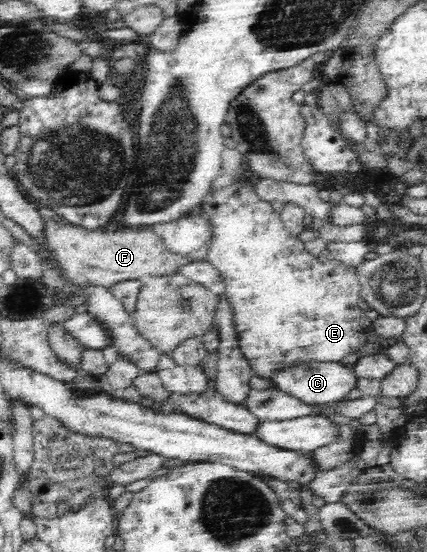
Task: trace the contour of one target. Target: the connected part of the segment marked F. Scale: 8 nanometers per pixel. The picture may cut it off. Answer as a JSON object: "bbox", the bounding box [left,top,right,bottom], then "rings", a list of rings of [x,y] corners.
{"bbox":[45,220,193,287],"rings":[[[45,220],[45,238],[53,259],[63,271],[65,279],[79,287],[92,285],[113,287],[125,280],[141,277],[175,275],[193,260],[170,252],[164,245],[157,228],[125,228],[117,231],[87,230],[70,225],[65,220]]]}

